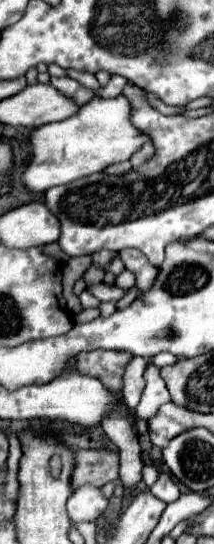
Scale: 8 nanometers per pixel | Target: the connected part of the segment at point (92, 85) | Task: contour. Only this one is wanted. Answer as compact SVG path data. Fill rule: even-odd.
M67 69L66 71L70 78L77 80L84 87L88 87L90 91L94 91L94 95L100 93L100 83L98 83L98 79L94 77L94 74L86 71L76 71L74 69Z

